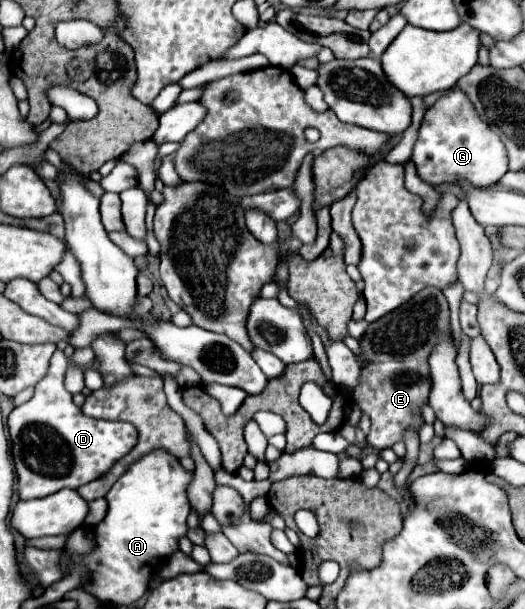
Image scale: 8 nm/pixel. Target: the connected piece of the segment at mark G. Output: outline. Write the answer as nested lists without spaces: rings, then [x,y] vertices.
[[[458,90],[440,98],[424,114],[412,162],[416,164],[418,176],[428,184],[450,184],[456,178],[464,178],[478,188],[488,188],[508,172],[508,158],[502,140],[488,128],[488,124],[484,124],[484,120],[480,120],[480,116],[476,116],[468,98]]]

